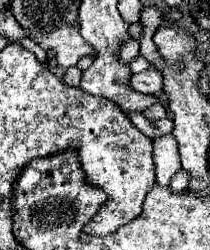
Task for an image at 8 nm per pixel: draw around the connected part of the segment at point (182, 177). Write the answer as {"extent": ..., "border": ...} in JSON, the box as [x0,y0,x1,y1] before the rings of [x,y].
{"extent":[170,170,190,192],"border":[[[178,170],[178,172],[174,174],[172,182],[170,182],[170,188],[172,188],[172,192],[182,192],[182,190],[188,188],[188,182],[190,182],[190,172]]]}

